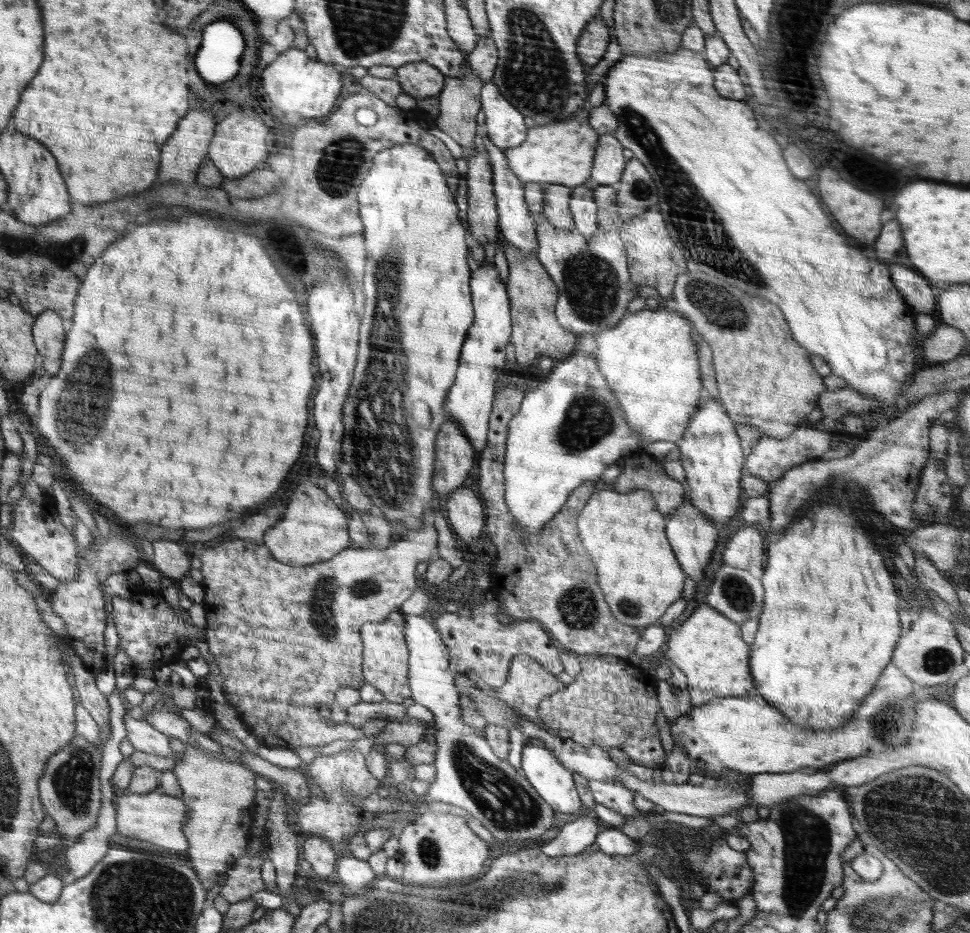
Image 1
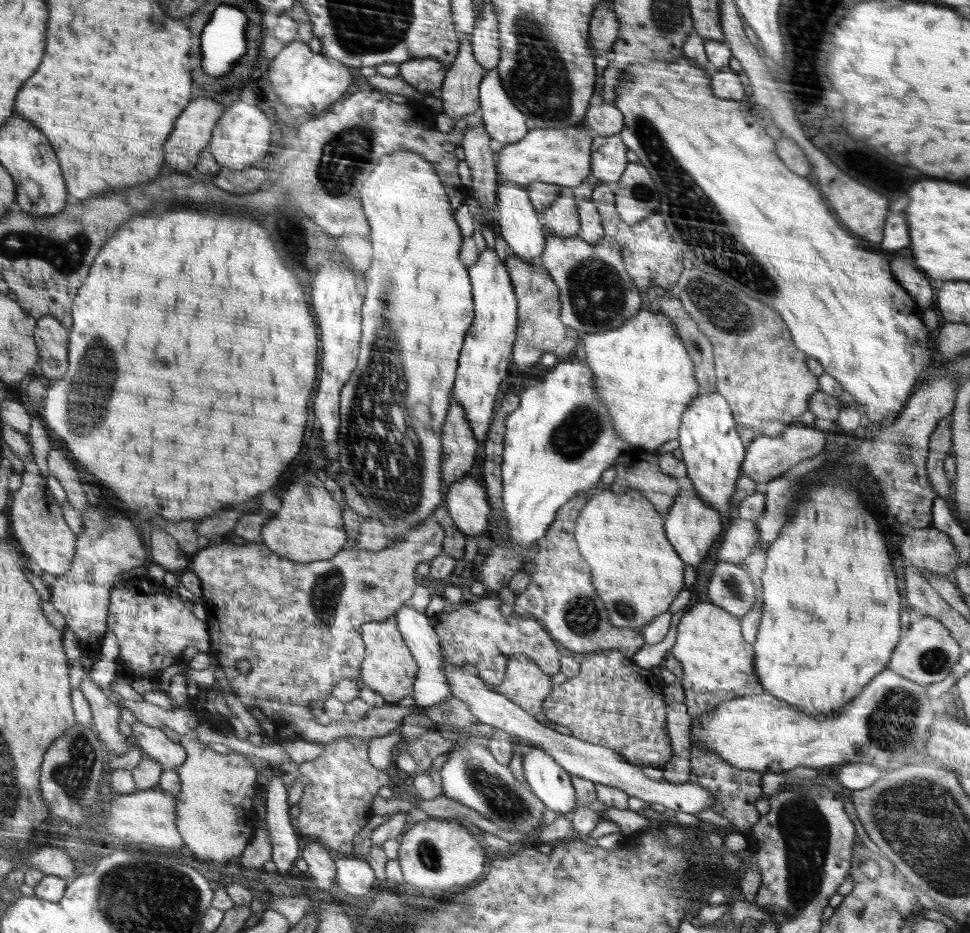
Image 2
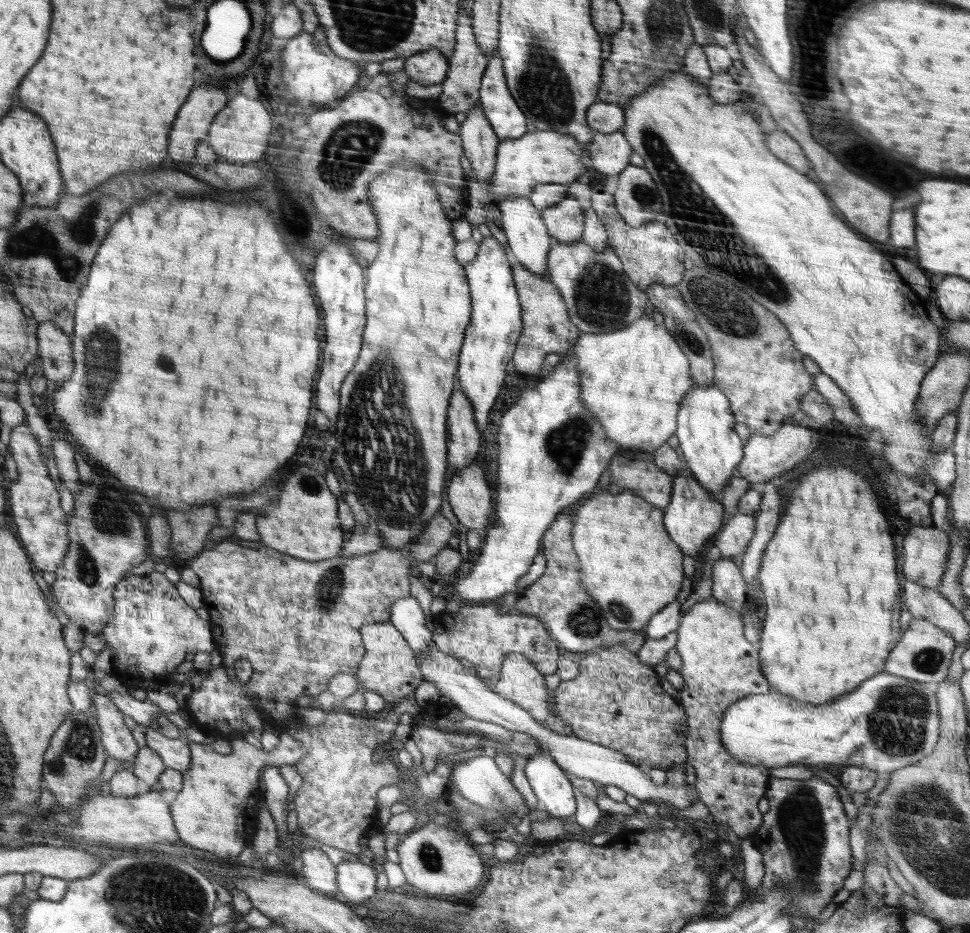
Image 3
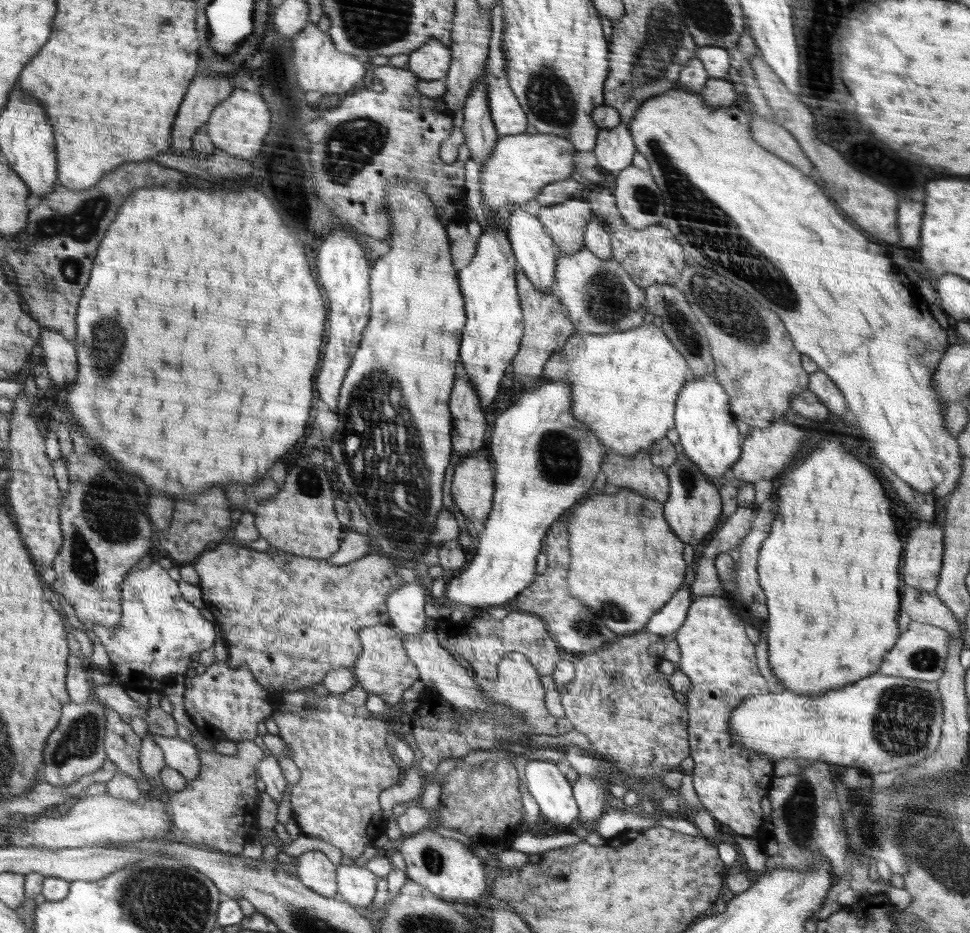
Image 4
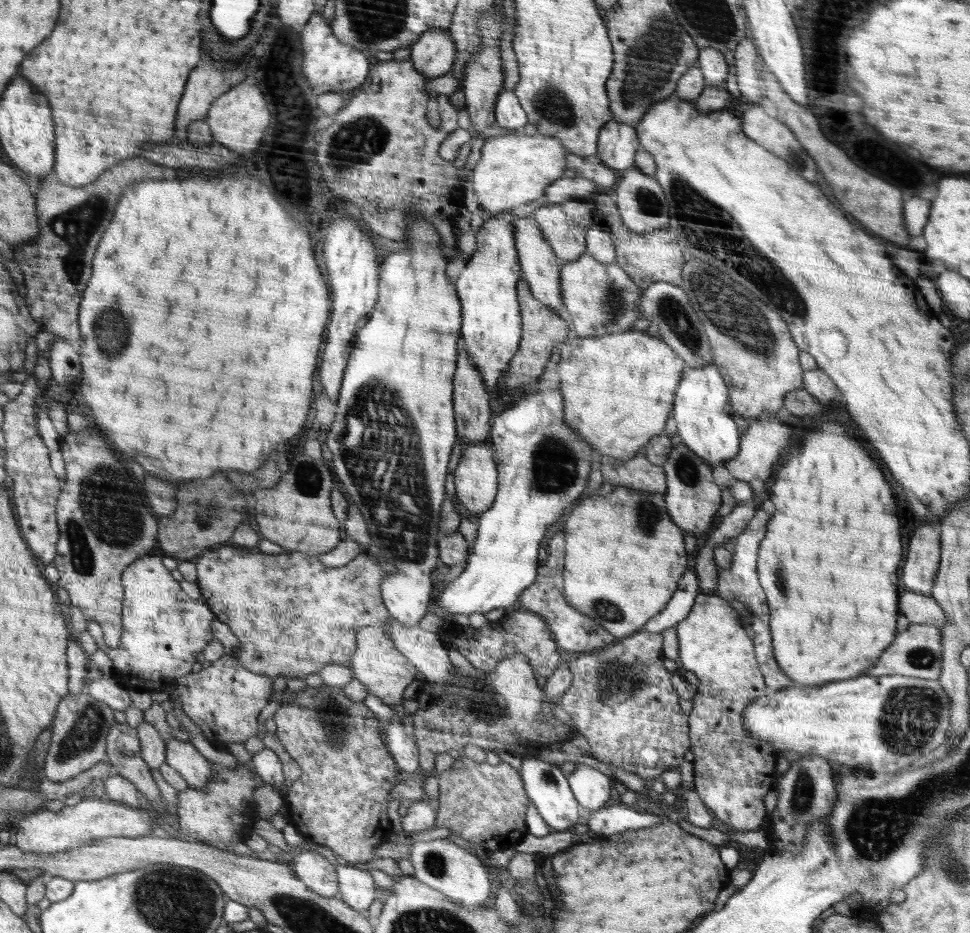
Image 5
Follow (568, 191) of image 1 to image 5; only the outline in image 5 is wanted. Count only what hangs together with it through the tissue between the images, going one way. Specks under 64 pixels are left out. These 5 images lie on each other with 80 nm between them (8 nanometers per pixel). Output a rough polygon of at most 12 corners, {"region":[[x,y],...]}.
{"region":[[580,199],[541,206],[532,216],[559,259],[587,252],[596,222]]}

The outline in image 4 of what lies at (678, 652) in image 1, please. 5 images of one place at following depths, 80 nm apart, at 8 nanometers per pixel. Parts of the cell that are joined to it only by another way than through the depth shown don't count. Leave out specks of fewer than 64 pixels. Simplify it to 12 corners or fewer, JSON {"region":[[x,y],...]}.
{"region":[[719,593],[676,632],[689,755],[705,809],[755,836],[774,761],[732,741],[768,693],[744,619]]}

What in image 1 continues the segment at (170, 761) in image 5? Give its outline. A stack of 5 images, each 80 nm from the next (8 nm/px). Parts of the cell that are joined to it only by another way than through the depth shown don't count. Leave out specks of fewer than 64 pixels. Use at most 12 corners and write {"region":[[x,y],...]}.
{"region":[[124,715],[122,723],[135,751],[182,759],[168,736],[145,720]]}

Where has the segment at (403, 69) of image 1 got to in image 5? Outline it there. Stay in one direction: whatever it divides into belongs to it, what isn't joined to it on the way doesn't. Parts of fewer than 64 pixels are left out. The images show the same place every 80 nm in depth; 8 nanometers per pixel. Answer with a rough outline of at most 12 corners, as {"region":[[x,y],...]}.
{"region":[[429,30],[411,47],[413,67],[428,77],[451,72],[455,44]]}

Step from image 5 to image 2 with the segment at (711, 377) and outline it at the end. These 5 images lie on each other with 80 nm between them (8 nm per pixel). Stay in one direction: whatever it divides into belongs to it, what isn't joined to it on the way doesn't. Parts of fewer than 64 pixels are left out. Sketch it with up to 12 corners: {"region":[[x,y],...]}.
{"region":[[699,393],[677,438],[699,499],[722,517],[746,447],[726,399]]}

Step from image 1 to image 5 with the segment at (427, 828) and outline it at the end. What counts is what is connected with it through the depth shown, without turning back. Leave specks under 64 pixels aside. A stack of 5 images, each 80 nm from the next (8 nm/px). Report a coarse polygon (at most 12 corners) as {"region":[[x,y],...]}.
{"region":[[449,839],[410,846],[414,878],[466,910],[490,896],[488,872]]}

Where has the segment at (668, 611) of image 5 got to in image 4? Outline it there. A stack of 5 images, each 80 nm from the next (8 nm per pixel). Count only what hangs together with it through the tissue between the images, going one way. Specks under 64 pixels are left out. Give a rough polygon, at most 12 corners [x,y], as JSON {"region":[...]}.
{"region":[[683,588],[651,617],[646,630],[667,636],[682,626],[691,605]]}

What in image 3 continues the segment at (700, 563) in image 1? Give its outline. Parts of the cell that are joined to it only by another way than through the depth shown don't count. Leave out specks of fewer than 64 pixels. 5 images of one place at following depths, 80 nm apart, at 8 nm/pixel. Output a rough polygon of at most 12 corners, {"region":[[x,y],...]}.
{"region":[[685,466],[664,509],[667,533],[696,556],[721,530],[723,504]]}

